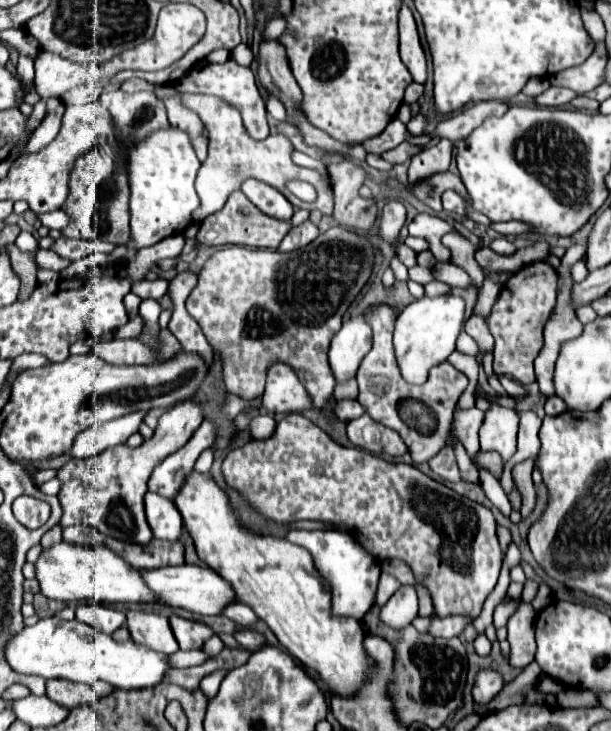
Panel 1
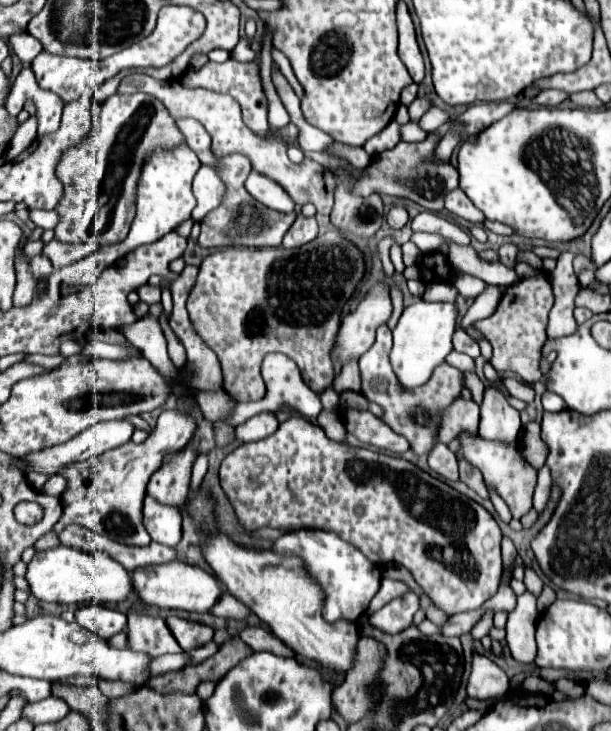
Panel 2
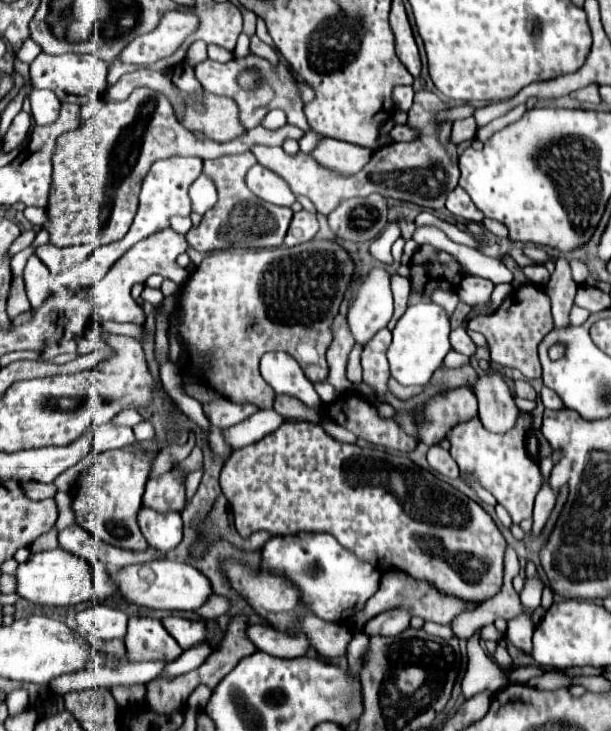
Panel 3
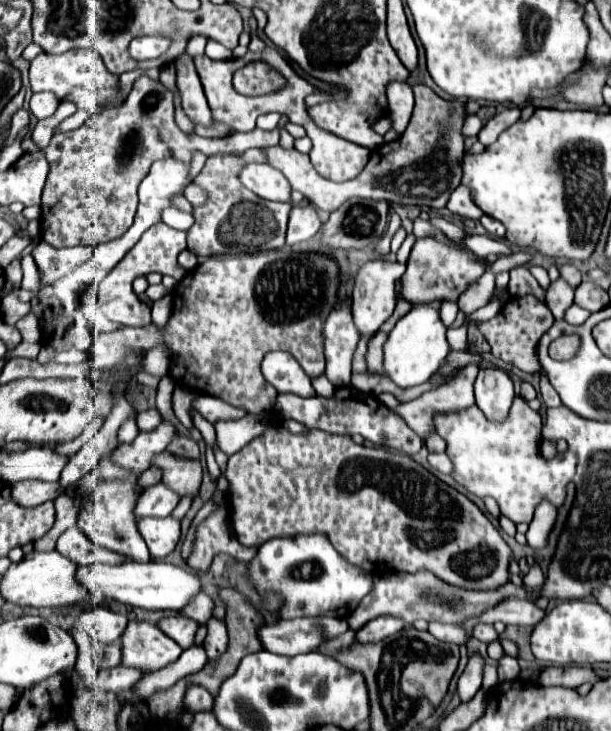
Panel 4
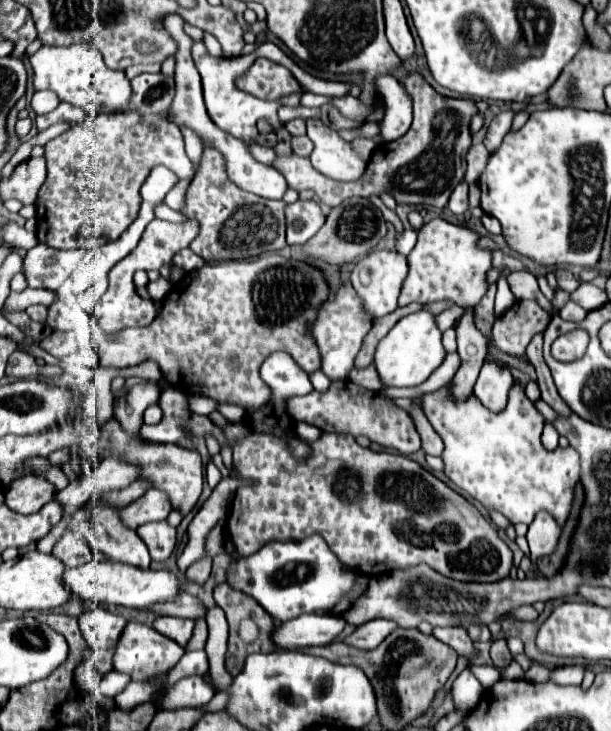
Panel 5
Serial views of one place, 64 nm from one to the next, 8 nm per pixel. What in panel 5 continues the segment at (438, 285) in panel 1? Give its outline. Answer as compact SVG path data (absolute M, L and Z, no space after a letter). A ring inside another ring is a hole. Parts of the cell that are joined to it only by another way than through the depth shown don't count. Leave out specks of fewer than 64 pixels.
M450 306L450 308L446 308L444 312L440 312L438 316L436 316L436 322L438 322L438 328L444 332L444 330L448 330L450 326L454 326L456 324L456 320L462 316L462 308L460 306Z

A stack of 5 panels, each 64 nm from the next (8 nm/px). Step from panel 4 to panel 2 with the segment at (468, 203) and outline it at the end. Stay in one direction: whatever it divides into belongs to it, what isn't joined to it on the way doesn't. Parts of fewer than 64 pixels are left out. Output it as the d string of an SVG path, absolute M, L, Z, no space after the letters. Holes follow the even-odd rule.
M452 190L448 192L446 196L446 210L452 212L454 216L460 216L464 220L470 220L470 222L484 222L484 214L470 202L470 198L460 190Z

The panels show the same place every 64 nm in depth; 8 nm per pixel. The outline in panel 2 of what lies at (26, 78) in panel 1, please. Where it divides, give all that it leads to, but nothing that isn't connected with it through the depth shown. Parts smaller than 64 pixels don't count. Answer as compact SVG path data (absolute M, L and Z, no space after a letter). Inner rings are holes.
M24 64L22 70L20 70L20 74L18 74L18 78L16 78L16 82L14 82L14 86L12 86L12 92L10 92L10 96L8 96L6 110L8 110L12 116L16 116L16 114L22 110L26 98L32 98L38 90L40 90L40 88L38 88L38 84L36 84L36 80L34 80L34 72L32 72L30 64Z

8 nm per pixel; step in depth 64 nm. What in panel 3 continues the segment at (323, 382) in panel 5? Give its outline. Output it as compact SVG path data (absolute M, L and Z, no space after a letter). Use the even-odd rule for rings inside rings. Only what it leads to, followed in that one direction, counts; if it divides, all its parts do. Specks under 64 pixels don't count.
M328 382L316 384L314 388L316 388L316 392L318 392L318 396L320 396L320 400L322 400L324 404L330 404L332 400L336 400L336 398L338 398L336 388L332 388L332 384L328 384Z

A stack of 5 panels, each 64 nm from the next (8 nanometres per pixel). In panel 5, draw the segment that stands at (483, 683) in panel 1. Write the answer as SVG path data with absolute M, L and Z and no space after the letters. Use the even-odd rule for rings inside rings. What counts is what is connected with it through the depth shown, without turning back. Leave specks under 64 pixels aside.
M466 668L456 680L454 680L454 686L452 686L452 696L454 696L454 704L456 708L460 710L470 710L478 704L480 696L482 696L484 688L482 684L478 682L478 678L472 674L470 668Z

